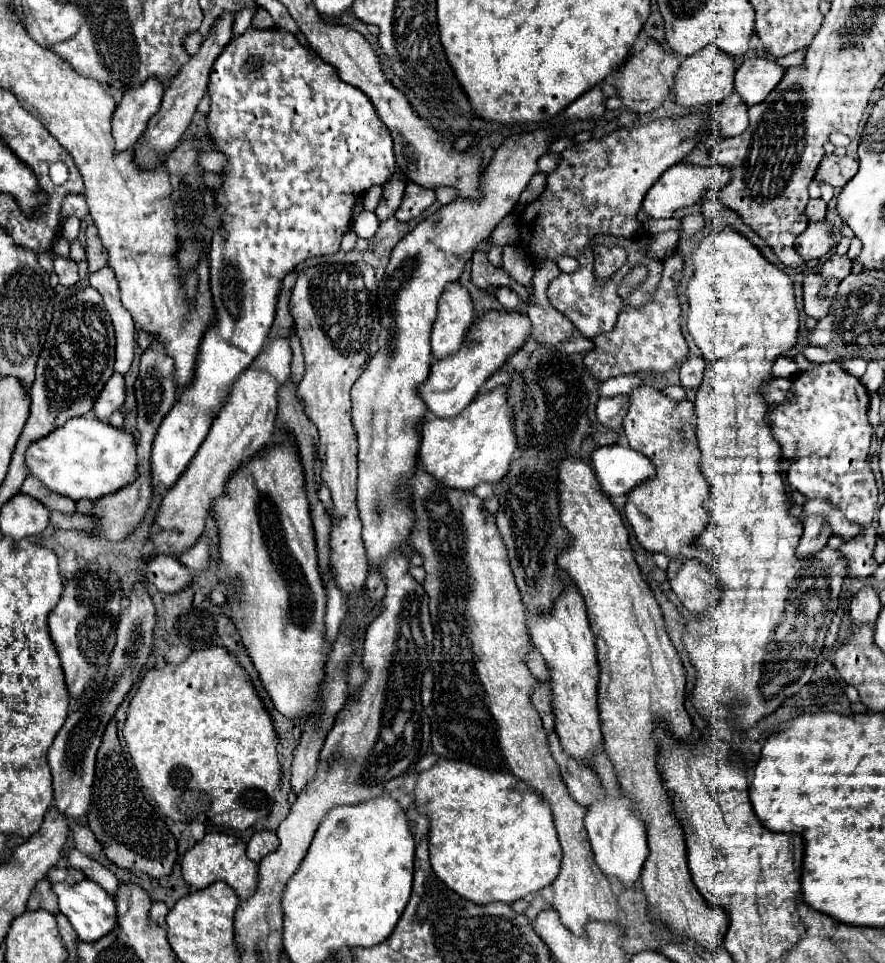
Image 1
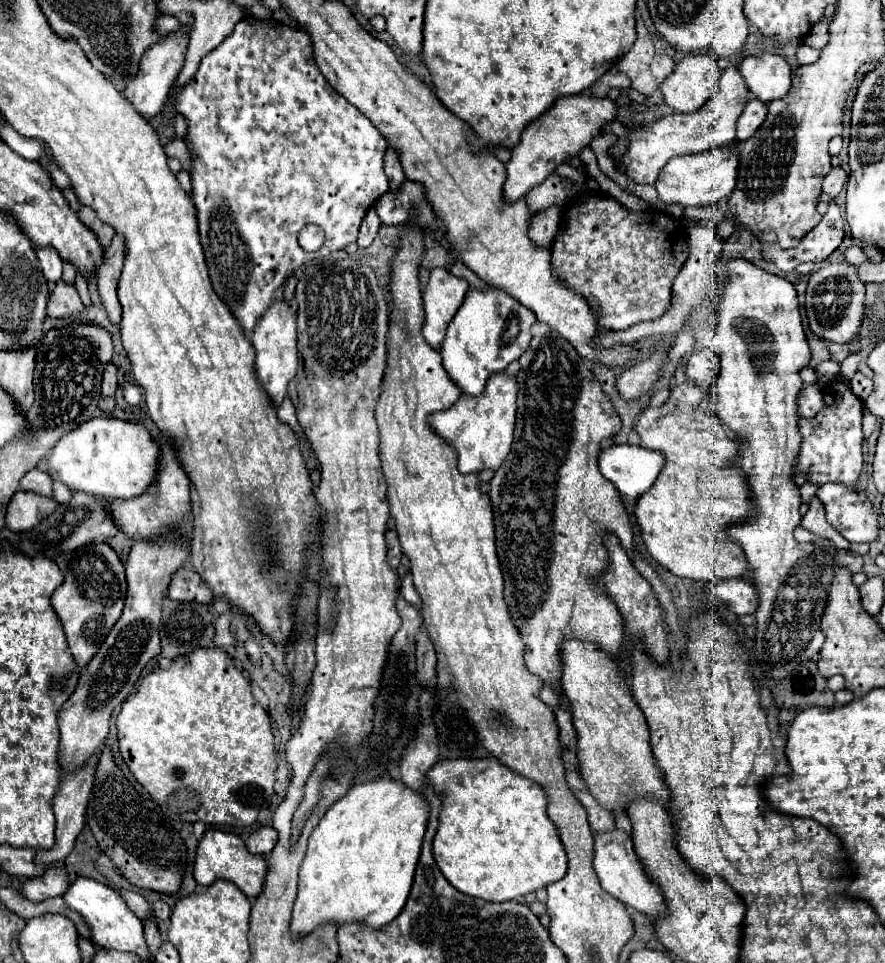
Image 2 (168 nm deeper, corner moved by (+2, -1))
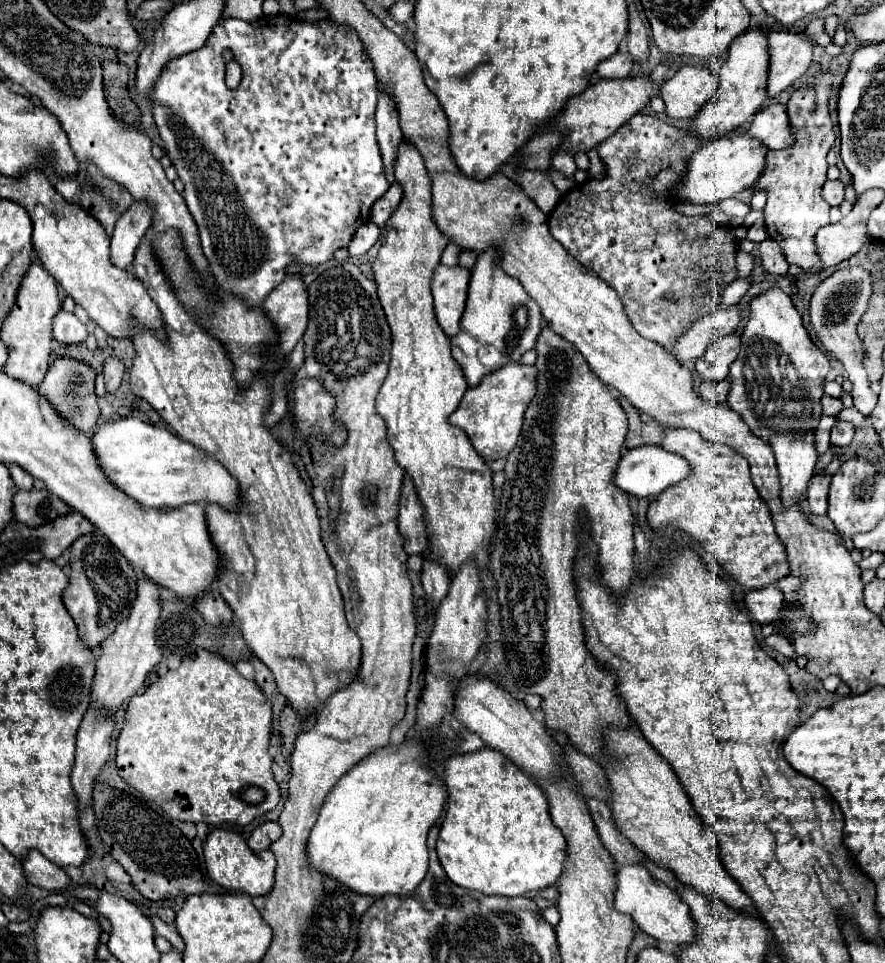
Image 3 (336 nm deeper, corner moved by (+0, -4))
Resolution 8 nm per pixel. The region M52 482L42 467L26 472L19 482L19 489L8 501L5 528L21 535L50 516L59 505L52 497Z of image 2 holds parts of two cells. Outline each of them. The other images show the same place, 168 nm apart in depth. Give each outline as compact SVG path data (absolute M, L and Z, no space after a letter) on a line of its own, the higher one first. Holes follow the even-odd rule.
M36 467L22 476L19 482L19 490L36 492L41 496L52 497L52 482L52 478L44 471L44 468Z
M18 489L8 501L5 528L20 535L26 533L50 516L58 505L59 503L53 497Z

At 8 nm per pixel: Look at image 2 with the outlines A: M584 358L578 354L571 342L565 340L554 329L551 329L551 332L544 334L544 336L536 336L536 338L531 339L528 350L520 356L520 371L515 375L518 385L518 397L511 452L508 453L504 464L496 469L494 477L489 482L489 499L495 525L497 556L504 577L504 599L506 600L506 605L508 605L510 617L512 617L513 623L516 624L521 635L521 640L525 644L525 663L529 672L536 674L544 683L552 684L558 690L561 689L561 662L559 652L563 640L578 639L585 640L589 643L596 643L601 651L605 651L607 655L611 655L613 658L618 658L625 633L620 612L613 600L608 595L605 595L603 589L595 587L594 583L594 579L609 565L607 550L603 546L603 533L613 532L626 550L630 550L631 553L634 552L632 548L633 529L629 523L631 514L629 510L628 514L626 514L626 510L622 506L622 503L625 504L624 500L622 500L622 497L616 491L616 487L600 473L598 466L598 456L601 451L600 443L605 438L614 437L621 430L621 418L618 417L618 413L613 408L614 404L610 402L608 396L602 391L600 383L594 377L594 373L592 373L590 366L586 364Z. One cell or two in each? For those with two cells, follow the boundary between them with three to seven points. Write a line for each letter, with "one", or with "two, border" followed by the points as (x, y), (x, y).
A: one

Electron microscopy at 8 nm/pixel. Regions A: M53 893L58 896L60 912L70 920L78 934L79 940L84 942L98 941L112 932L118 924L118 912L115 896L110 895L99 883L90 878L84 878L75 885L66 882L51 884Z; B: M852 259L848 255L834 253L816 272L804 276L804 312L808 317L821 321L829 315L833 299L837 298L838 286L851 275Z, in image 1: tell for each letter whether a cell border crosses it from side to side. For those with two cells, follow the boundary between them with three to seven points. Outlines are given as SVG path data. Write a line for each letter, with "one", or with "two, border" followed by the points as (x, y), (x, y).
A: one
B: two, border (818, 271), (827, 277), (835, 277), (840, 282)

